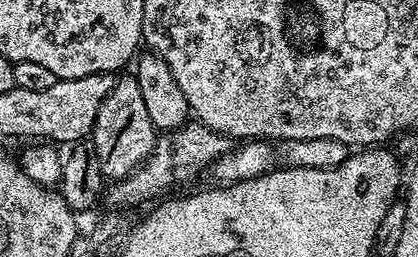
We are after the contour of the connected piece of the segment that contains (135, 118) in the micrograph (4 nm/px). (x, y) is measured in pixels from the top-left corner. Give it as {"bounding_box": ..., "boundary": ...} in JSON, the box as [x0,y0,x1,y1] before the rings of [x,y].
{"bounding_box":[89,75,157,182],"boundary":[[[134,75],[122,76],[116,79],[105,102],[101,102],[101,110],[97,110],[95,125],[89,137],[90,143],[97,150],[103,175],[111,182],[133,174],[133,170],[143,165],[151,157],[157,139],[157,130],[153,122],[149,122],[149,113],[145,111],[145,97],[141,94],[141,86],[137,86]]]}

